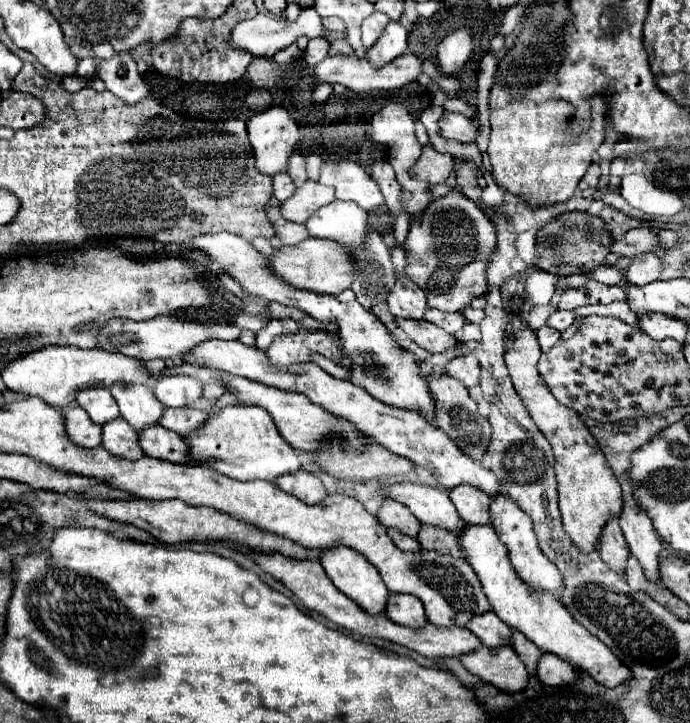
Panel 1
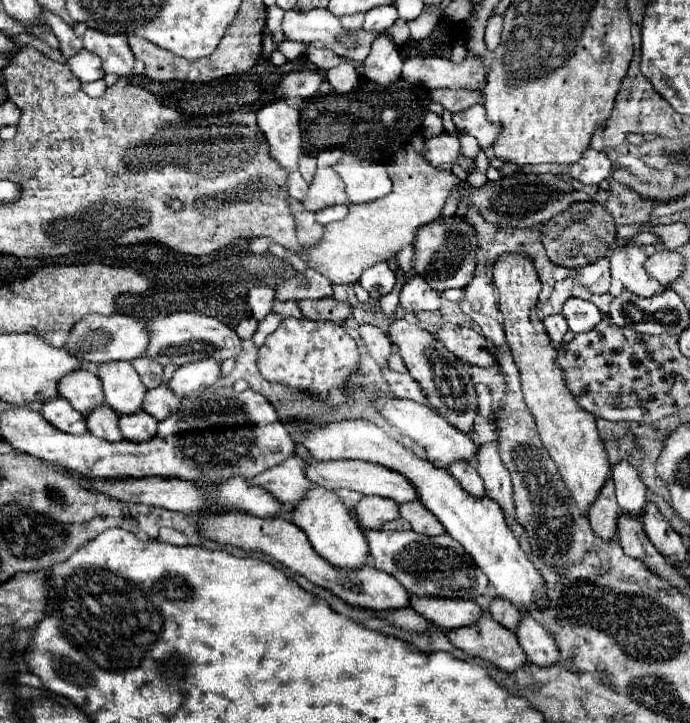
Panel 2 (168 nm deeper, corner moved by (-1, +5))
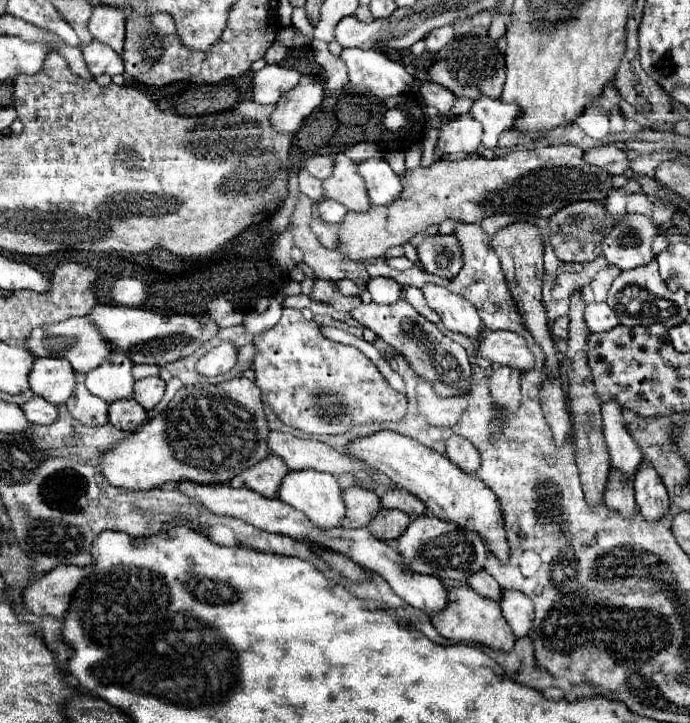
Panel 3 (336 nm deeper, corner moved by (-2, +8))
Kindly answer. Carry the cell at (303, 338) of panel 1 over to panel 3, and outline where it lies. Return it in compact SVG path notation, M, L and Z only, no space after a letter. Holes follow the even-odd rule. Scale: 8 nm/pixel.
M284 309L282 319L274 327L254 337L254 345L254 383L262 393L262 401L268 403L278 419L288 427L300 429L310 435L340 435L352 431L358 425L396 423L402 421L406 415L406 397L390 387L384 375L364 353L350 345L342 345L322 337L320 327L314 321L306 321L296 309Z

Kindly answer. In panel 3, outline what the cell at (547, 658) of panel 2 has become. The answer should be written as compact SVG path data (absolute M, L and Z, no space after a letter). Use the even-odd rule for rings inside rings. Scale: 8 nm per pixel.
M502 587L500 609L516 637L524 637L530 631L532 621L534 621L534 607L532 607L532 601L524 593Z

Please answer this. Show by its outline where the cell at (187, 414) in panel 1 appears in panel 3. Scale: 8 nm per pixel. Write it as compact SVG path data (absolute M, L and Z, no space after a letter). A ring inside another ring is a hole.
M144 377L134 383L134 399L146 409L154 409L166 391L166 383L160 377Z

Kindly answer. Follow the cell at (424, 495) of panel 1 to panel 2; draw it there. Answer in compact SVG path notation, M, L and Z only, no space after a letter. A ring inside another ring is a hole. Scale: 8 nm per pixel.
M313 460L313 462L307 462L307 476L315 484L323 486L325 490L349 488L349 490L357 490L361 494L385 496L399 504L419 500L415 486L403 474L397 474L395 470L387 470L381 464L371 464L371 462L361 462L361 460Z

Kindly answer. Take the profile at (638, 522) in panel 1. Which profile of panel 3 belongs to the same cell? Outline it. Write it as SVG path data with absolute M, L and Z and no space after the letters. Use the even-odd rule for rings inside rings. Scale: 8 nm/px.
M604 401L602 421L604 421L604 439L610 451L612 465L618 467L624 475L628 475L628 479L632 479L642 459L642 453L634 437L628 433L626 421L622 417L622 407L616 401Z

